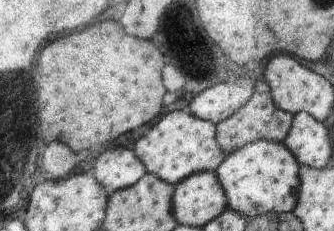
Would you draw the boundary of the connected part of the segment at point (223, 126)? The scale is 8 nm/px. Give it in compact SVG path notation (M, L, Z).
M257 78L253 84L253 101L249 101L249 105L245 105L245 109L241 109L226 121L221 121L217 126L217 142L220 143L224 153L229 155L242 149L247 144L252 144L258 140L275 141L283 143L288 134L292 130L292 121L294 115L280 110L272 99L271 87L263 79Z

